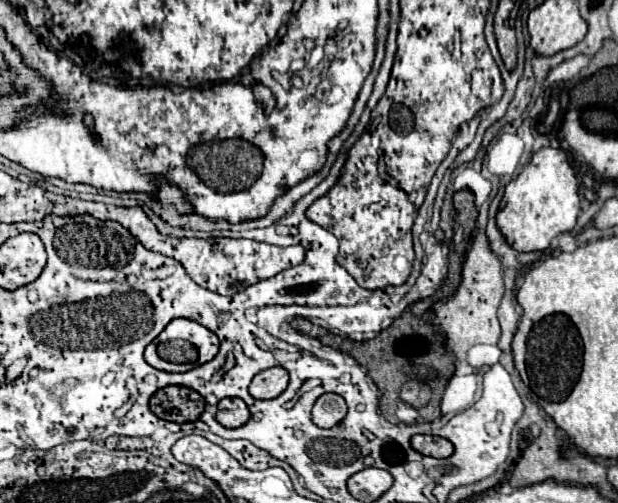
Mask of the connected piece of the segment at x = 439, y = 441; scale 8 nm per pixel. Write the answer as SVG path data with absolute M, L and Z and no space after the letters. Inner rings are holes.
M415 435L411 439L411 445L415 451L431 457L449 457L453 455L453 443L445 437L437 435Z

